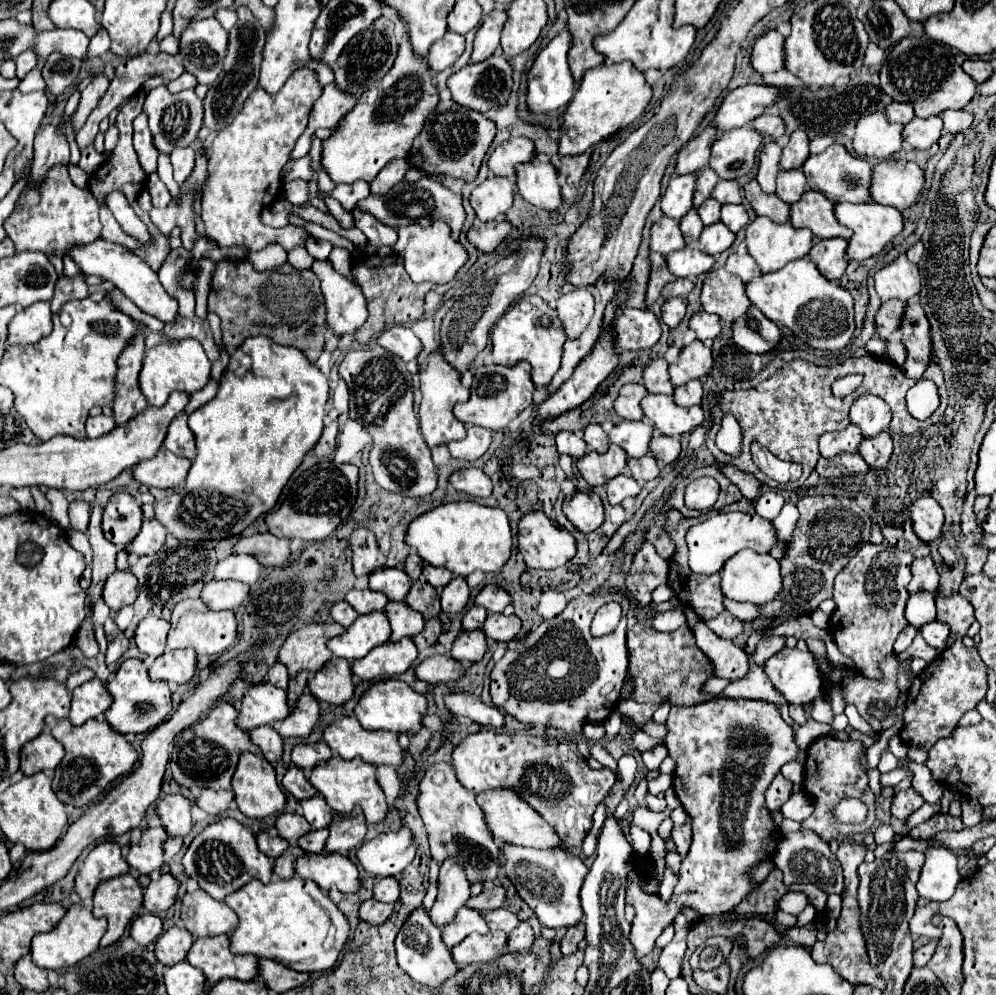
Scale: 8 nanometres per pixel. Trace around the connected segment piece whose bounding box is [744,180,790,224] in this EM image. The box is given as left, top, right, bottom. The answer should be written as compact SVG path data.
M750 180L744 186L744 196L746 196L746 200L750 202L750 206L754 208L756 214L768 216L768 218L776 220L778 224L788 220L788 208L790 206L784 200L780 200L776 194L764 194L756 180Z

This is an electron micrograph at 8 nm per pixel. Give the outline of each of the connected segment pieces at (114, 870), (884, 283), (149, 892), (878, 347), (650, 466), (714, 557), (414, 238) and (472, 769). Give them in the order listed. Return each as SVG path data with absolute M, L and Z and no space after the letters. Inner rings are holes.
M104 839L92 849L84 860L84 866L78 870L74 890L80 894L82 900L90 900L98 882L122 876L128 870L130 866L122 858L120 846L114 841Z
M900 254L882 270L876 272L876 290L882 302L898 298L902 302L912 300L920 292L920 272L918 266L912 264L906 254Z
M162 874L160 880L150 882L144 890L144 908L152 914L158 914L162 910L168 910L178 892L178 880L172 878L172 874Z
M870 338L870 340L866 342L864 350L866 350L868 354L872 354L872 356L882 356L884 350L886 350L886 344L884 344L880 338Z
M646 454L642 458L630 458L628 460L628 470L630 470L632 478L636 478L636 482L654 480L658 476L658 472L660 472L656 458L650 456L650 454Z
M728 512L728 514L716 514L708 520L692 526L686 534L686 542L690 548L690 560L688 568L694 574L716 574L724 566L728 558L732 558L736 552L750 548L756 552L770 552L776 544L776 530L774 526L760 518L758 514L750 516L744 512Z
M432 220L430 226L420 226L420 224L400 226L396 232L398 232L398 242L394 244L394 252L400 254L400 258L404 260L404 268L412 278L412 282L446 284L456 276L460 266L468 260L468 252L462 248L460 242L450 238L450 228L440 220Z
M480 730L466 736L452 752L452 766L462 786L484 794L490 788L518 790L528 804L540 812L540 816L554 828L560 840L568 848L580 848L582 840L592 828L592 814L604 800L608 788L614 784L614 772L608 768L592 770L574 746L550 738L518 734L496 734L492 730Z

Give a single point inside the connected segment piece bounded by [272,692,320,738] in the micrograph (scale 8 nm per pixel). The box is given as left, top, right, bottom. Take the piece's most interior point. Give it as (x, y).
(303, 717)

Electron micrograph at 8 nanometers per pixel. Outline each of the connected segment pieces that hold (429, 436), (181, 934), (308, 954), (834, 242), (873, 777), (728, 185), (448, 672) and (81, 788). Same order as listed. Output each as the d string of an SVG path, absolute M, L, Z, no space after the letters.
M440 350L430 352L424 356L424 362L418 370L420 378L420 408L418 408L418 418L420 418L420 430L428 446L438 446L438 444L448 444L452 440L462 440L464 438L464 424L456 420L452 414L452 408L456 402L464 402L470 396L470 390L462 386L460 382L460 372L450 366Z
M172 926L158 936L154 954L162 964L172 966L172 964L178 964L186 958L192 942L194 942L194 938L188 930L180 928L180 926Z
M292 876L290 880L274 878L270 884L262 884L260 880L250 880L240 890L228 894L224 902L238 914L238 926L234 928L230 936L230 948L236 954L252 954L256 958L270 958L298 972L326 972L334 968L338 954L344 942L348 940L346 916L312 880L302 880L300 876Z
M844 238L818 240L808 252L808 258L818 266L822 276L826 276L828 280L840 280L848 266L846 240Z
M862 756L862 764L864 764L866 772L868 772L868 778L870 778L870 788L872 788L872 792L874 792L876 796L880 796L880 790L882 790L882 786L880 786L880 772L878 772L878 770L870 770L870 768L866 766L866 756Z
M718 180L718 184L712 190L712 198L718 200L720 204L726 204L726 202L742 202L738 182L734 182L734 180Z
M428 656L424 658L416 668L414 674L418 680L424 680L428 684L438 682L454 682L464 674L464 668L458 660L452 660L452 656Z
M54 718L50 722L50 734L66 750L62 762L56 766L52 788L56 788L56 794L64 804L72 804L76 808L96 800L110 786L110 782L132 772L138 760L132 744L120 732L112 730L108 722L100 722L96 718L86 720L82 726L70 724L68 718Z

